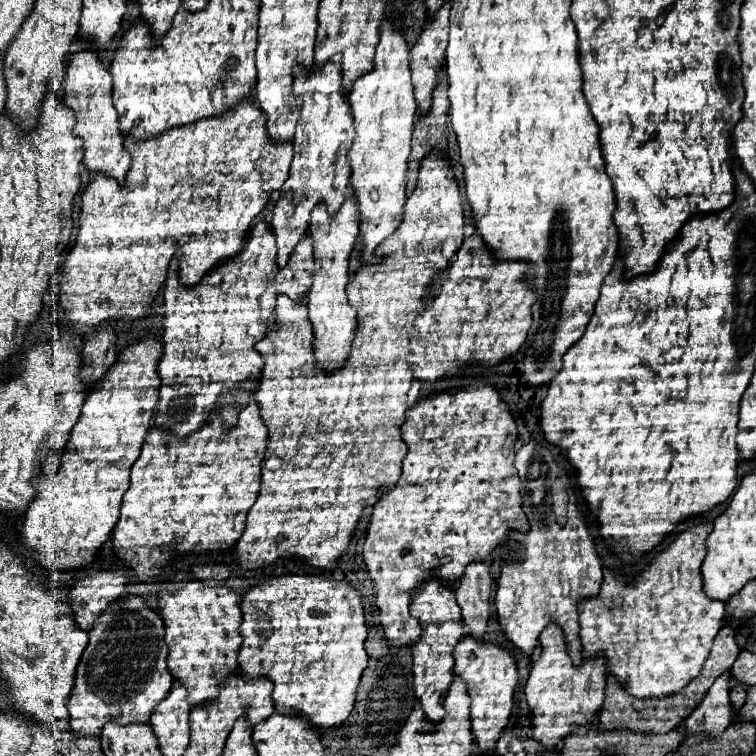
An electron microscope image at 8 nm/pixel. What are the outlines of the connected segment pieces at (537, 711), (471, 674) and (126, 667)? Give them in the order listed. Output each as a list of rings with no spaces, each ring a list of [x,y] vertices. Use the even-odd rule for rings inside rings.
[[[554,623],[546,627],[540,641],[542,653],[532,663],[524,693],[532,713],[532,739],[540,741],[546,749],[554,749],[562,739],[574,733],[574,727],[584,727],[594,721],[594,715],[600,711],[604,701],[606,665],[602,665],[604,661],[596,657],[582,661],[580,667],[574,667],[566,651],[564,635]]]
[[[464,637],[454,649],[454,675],[458,675],[472,699],[470,705],[470,721],[472,721],[472,735],[480,749],[480,753],[494,753],[496,743],[502,731],[508,725],[508,717],[514,703],[514,689],[518,683],[516,661],[510,651],[504,651],[492,643],[478,643],[474,637]]]
[[[120,597],[98,617],[88,637],[90,641],[80,657],[76,683],[68,701],[70,729],[78,737],[100,737],[102,727],[108,721],[122,725],[148,723],[154,707],[166,699],[172,687],[172,675],[166,667],[168,647],[160,615],[148,609],[142,597]]]

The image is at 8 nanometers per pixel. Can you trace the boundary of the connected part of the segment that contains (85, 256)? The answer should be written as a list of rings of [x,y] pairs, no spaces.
[[[252,99],[242,101],[238,107],[234,107],[230,111],[230,115],[222,115],[222,117],[214,117],[214,119],[202,119],[202,121],[190,125],[190,127],[172,129],[172,131],[166,131],[166,133],[162,133],[158,137],[152,137],[152,139],[146,139],[146,141],[138,141],[138,143],[132,141],[132,139],[124,139],[124,149],[132,155],[132,169],[128,173],[126,183],[122,187],[118,187],[116,179],[110,179],[110,177],[104,177],[104,175],[96,175],[90,181],[90,185],[86,187],[86,191],[82,195],[78,239],[76,239],[76,245],[68,251],[68,257],[64,261],[64,277],[62,277],[62,283],[60,283],[58,303],[66,311],[68,325],[72,325],[74,333],[78,333],[82,337],[90,329],[96,329],[98,325],[102,325],[106,321],[116,321],[120,325],[120,331],[128,331],[128,323],[130,321],[148,317],[152,301],[154,301],[158,289],[166,281],[166,271],[168,271],[170,259],[177,252],[181,252],[178,262],[180,284],[186,287],[194,287],[194,283],[198,283],[198,279],[202,275],[206,275],[206,271],[210,271],[210,267],[218,267],[218,263],[222,263],[222,259],[230,259],[230,255],[236,255],[238,251],[242,251],[242,247],[246,243],[244,239],[250,233],[256,215],[264,209],[264,205],[268,203],[270,195],[274,191],[282,189],[282,183],[286,181],[286,175],[288,175],[290,163],[292,163],[292,143],[276,143],[276,141],[270,139],[270,135],[266,135],[264,113],[252,105]]]

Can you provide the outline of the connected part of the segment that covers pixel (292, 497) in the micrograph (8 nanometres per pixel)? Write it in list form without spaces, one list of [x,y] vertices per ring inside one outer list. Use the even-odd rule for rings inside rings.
[[[438,153],[428,155],[420,165],[418,187],[406,201],[402,225],[376,251],[384,257],[384,263],[360,267],[348,283],[348,299],[356,307],[358,329],[346,367],[334,375],[324,373],[322,377],[312,377],[314,349],[304,299],[292,301],[286,295],[278,295],[278,329],[270,331],[270,335],[256,345],[264,357],[256,403],[260,407],[260,417],[268,427],[266,457],[278,457],[282,465],[262,473],[258,499],[248,511],[246,531],[236,543],[236,563],[240,569],[258,571],[286,559],[302,559],[322,571],[334,569],[338,559],[346,553],[366,501],[378,497],[379,492],[390,489],[400,479],[402,459],[408,451],[400,437],[400,427],[408,409],[406,395],[412,385],[412,369],[406,363],[408,347],[398,347],[398,331],[404,333],[404,329],[409,329],[414,337],[416,315],[422,313],[430,299],[440,291],[442,283],[434,282],[434,275],[448,267],[465,238],[462,200],[450,161],[442,159]]]

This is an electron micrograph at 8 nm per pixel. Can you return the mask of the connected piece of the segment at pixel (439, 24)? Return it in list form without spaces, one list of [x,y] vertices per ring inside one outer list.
[[[450,3],[442,5],[442,9],[426,21],[424,31],[420,33],[410,53],[412,87],[420,115],[430,111],[430,95],[438,85],[438,67],[444,67],[448,45],[448,17]]]

